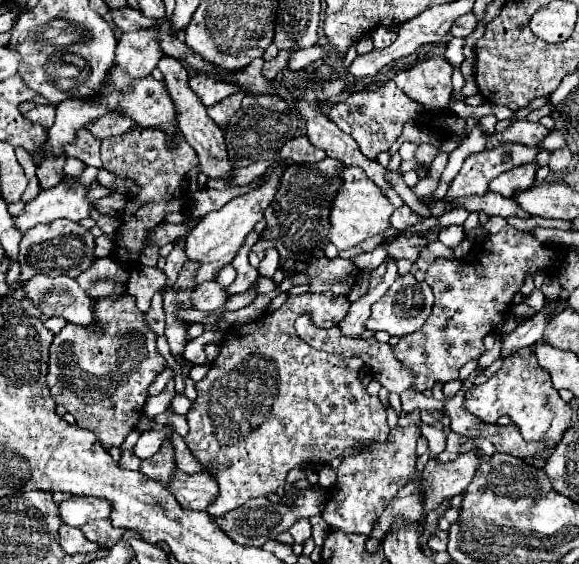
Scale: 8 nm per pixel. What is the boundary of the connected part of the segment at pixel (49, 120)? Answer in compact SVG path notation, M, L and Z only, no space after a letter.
M38 104L34 110L26 112L24 116L36 124L42 124L44 128L50 128L54 124L54 112L56 108L52 104Z

